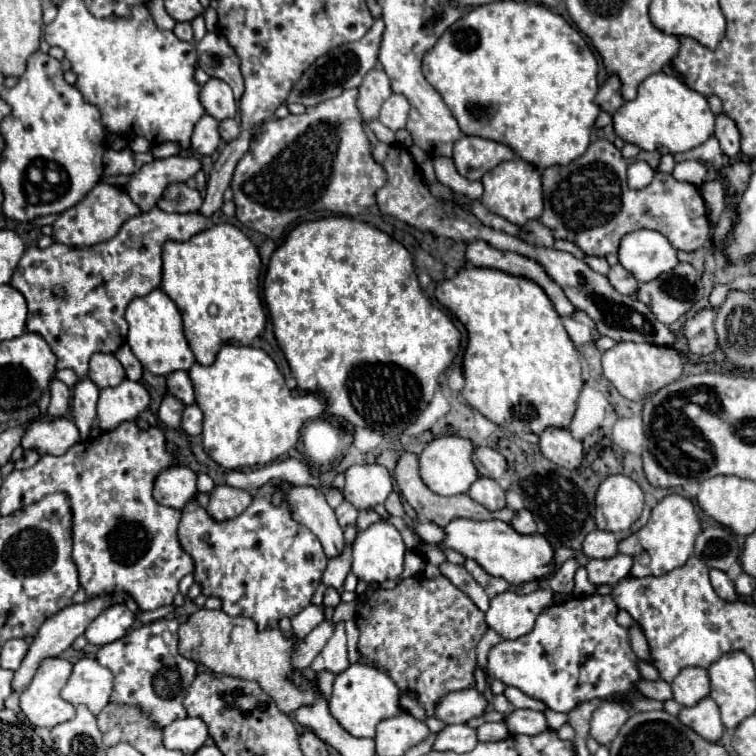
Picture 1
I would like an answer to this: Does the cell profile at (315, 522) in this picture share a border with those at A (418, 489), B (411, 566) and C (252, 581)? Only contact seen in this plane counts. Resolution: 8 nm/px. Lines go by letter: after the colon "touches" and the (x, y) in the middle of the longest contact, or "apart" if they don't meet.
A: apart
B: apart
C: touches (300, 523)

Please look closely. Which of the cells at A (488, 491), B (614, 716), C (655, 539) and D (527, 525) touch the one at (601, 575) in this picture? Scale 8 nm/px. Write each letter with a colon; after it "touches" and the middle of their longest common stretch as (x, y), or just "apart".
A: apart
B: apart
C: touches (628, 556)
D: apart

